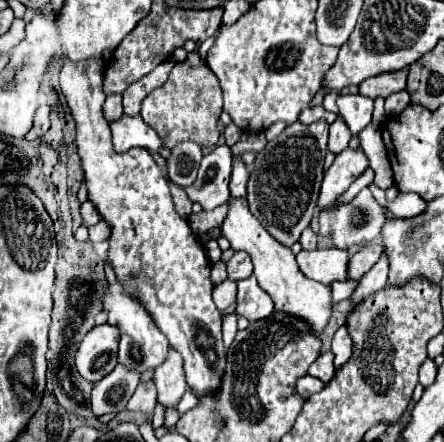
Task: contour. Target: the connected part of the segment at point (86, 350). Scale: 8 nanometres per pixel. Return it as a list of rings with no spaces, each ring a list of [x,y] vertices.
[[[94,326],[76,350],[76,370],[88,382],[98,382],[116,366],[118,330],[114,326]]]

